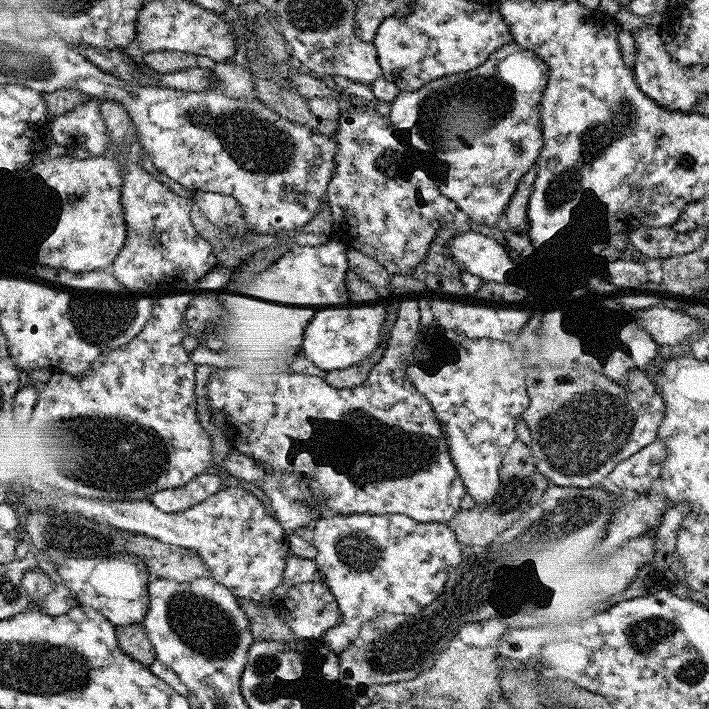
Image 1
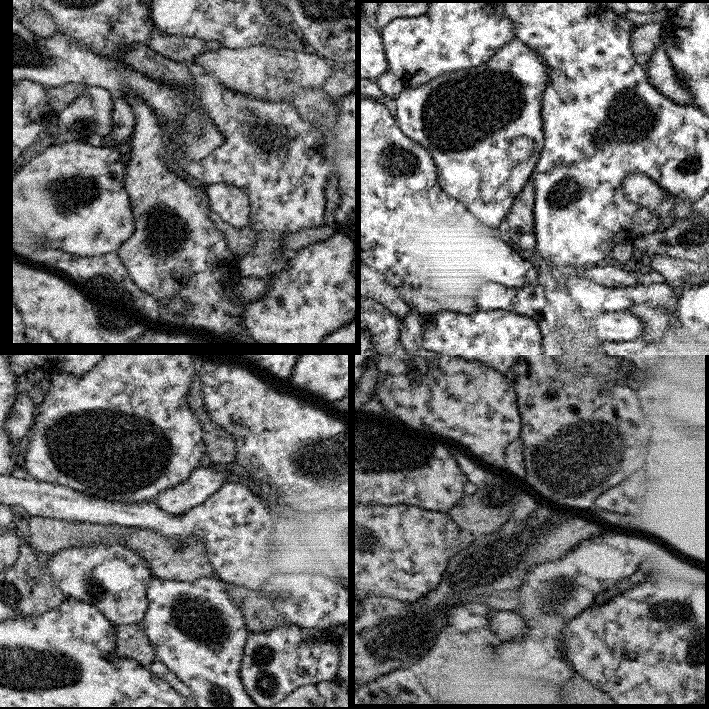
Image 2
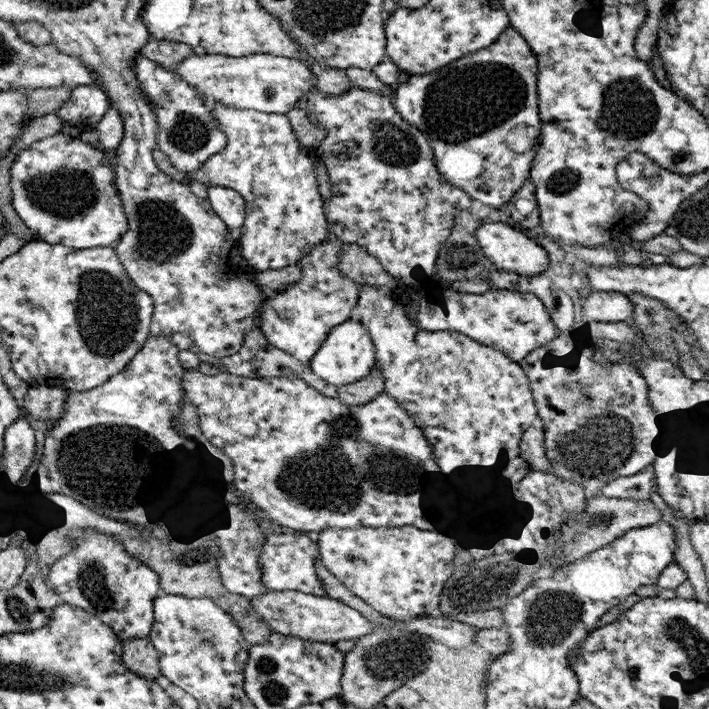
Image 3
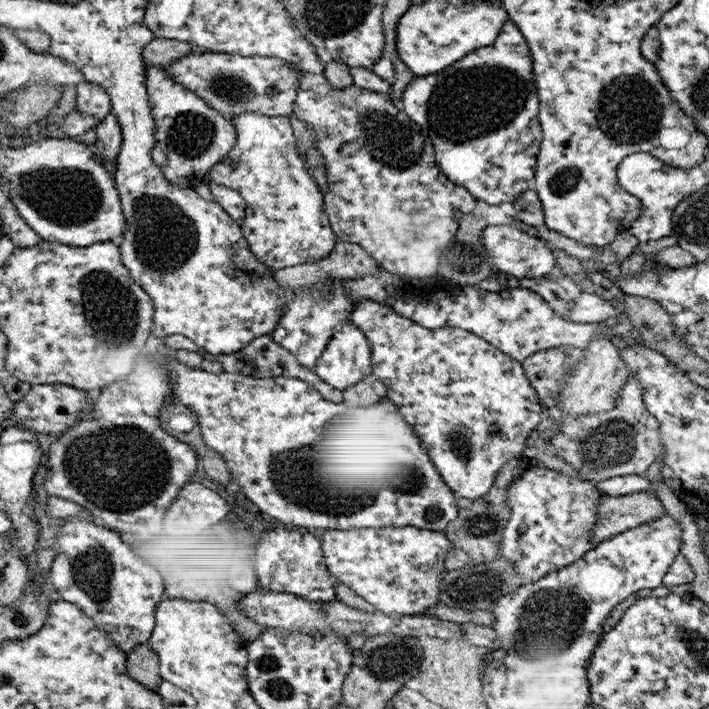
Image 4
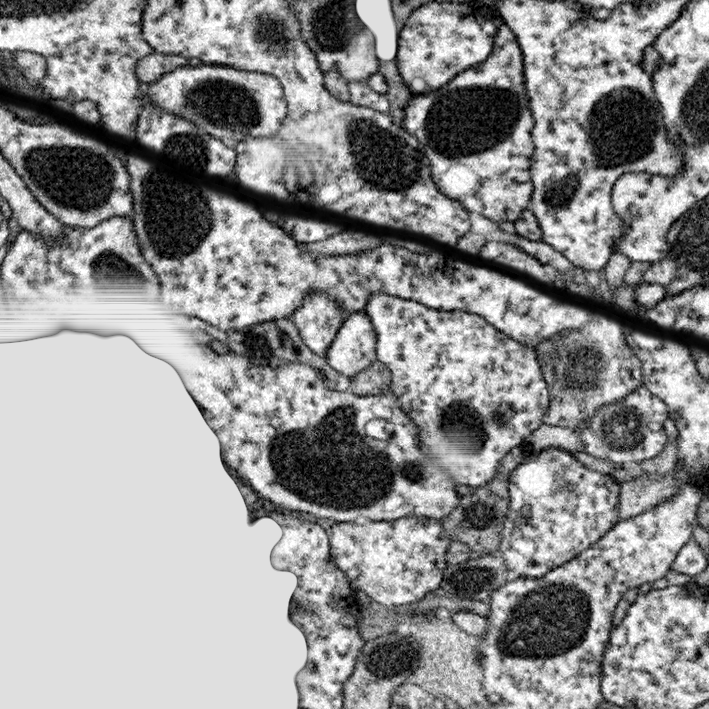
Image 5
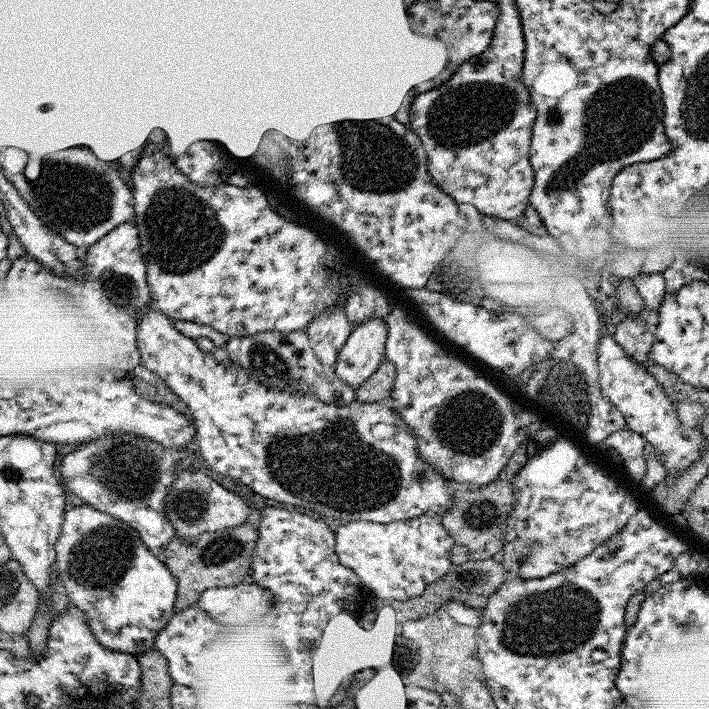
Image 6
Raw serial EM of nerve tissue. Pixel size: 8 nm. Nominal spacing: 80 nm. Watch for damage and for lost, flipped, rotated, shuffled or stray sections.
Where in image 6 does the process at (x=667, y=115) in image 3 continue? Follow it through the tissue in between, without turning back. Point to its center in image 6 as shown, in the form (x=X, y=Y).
(x=600, y=107)

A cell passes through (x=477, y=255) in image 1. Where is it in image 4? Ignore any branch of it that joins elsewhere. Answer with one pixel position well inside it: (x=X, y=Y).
(x=516, y=254)

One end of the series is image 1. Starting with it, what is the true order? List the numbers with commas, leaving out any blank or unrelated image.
1, 2, 3, 4, 5, 6

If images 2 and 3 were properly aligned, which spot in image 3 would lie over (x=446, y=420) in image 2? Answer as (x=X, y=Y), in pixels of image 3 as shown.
(x=458, y=408)

